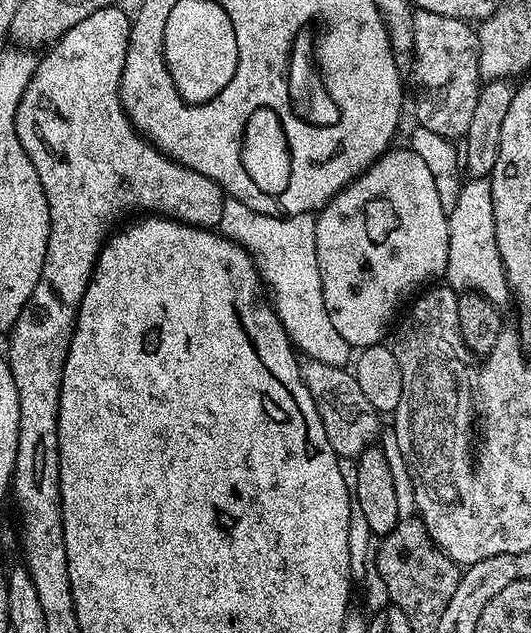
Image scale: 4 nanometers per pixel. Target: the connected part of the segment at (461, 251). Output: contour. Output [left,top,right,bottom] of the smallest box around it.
[444,178,511,306]

